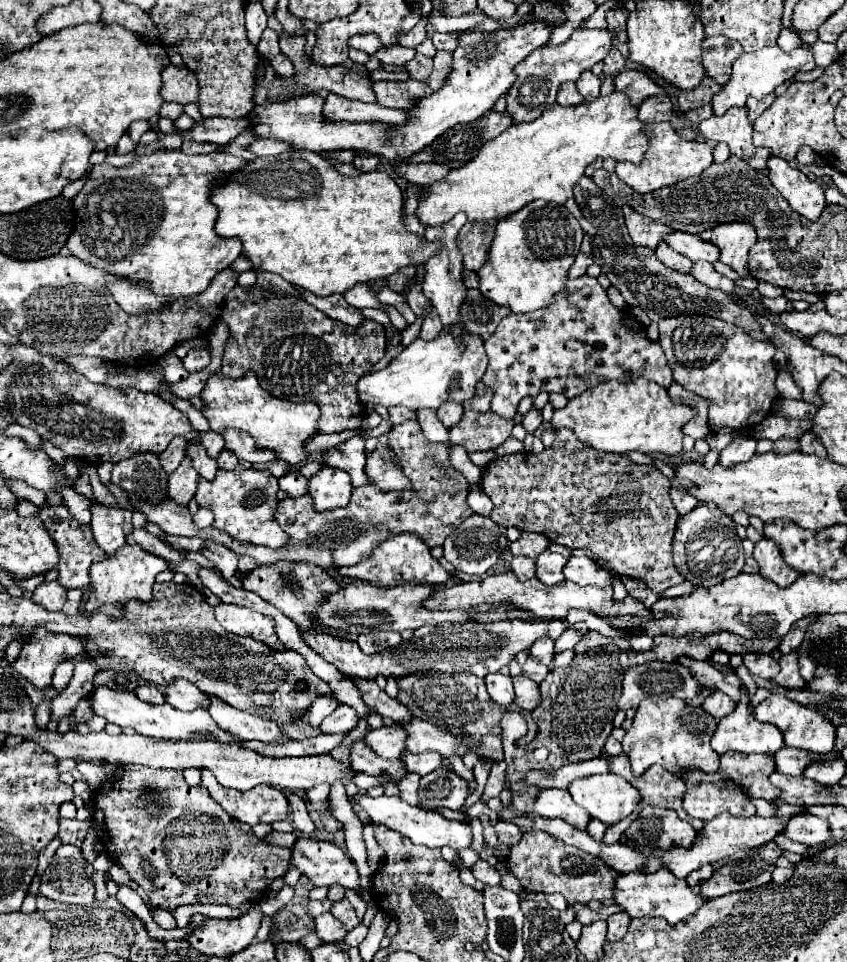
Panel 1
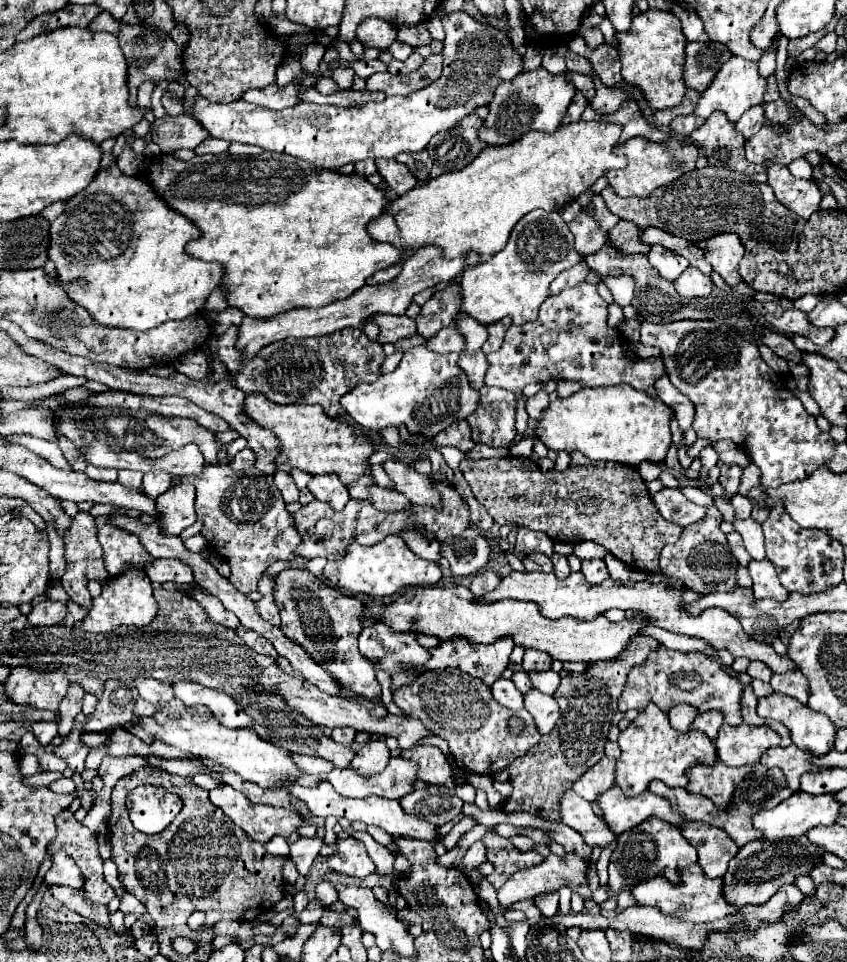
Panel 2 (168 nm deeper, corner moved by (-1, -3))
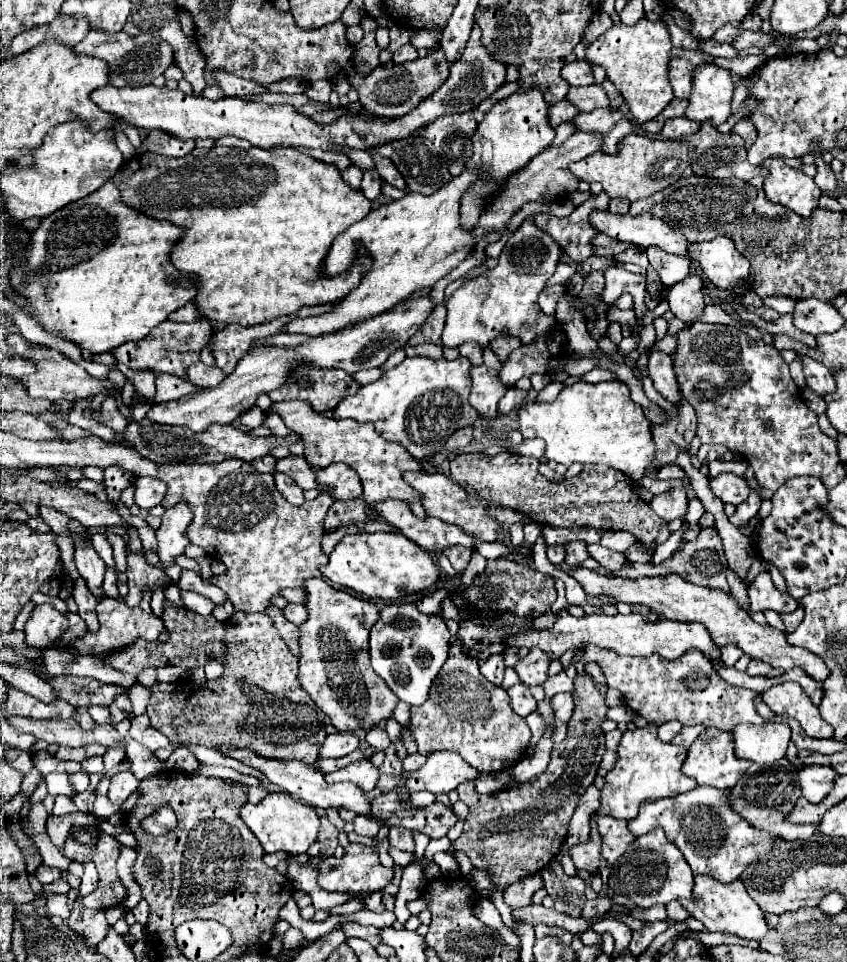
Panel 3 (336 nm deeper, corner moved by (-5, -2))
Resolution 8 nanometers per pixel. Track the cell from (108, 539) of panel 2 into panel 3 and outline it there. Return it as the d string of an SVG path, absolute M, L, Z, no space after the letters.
M129 553L127 555L127 587L129 593L125 595L125 603L135 607L143 599L143 593L153 593L157 589L167 589L171 579L159 567L153 567L145 561L143 553Z

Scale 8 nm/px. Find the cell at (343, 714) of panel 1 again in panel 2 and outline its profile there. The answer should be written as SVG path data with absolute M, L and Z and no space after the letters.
M345 726L345 728L335 728L333 734L331 734L331 738L333 738L335 742L343 744L343 746L351 746L353 736L355 736L355 730L351 730L349 726Z

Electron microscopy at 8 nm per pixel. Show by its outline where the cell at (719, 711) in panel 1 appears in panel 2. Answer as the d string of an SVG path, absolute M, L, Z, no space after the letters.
M711 710L711 712L703 712L703 714L699 714L697 718L695 718L695 722L691 724L691 730L701 730L701 732L705 732L709 738L717 738L717 732L719 732L719 726L723 724L723 716L715 710Z

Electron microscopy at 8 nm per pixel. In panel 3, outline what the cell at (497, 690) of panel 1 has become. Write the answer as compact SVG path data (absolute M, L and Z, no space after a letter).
M517 683L517 685L513 685L507 693L509 693L509 705L511 705L511 709L513 709L519 717L525 719L527 715L531 715L531 713L535 711L537 701L533 699L529 687Z

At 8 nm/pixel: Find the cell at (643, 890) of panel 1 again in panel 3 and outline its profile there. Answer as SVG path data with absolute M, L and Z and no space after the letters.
M697 875L693 897L695 899L681 901L681 903L697 921L701 921L705 925L707 931L733 933L733 935L739 935L739 937L745 937L745 939L761 939L769 929L767 921L765 921L765 913L751 899L751 895L747 893L743 881L721 883L721 881L715 881L713 877Z

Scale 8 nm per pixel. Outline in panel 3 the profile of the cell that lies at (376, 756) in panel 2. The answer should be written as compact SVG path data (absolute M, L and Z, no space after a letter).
M363 759L363 761L357 761L357 763L351 763L335 773L327 773L327 783L341 783L341 781L349 781L349 783L355 783L359 785L359 789L365 789L365 791L371 791L375 785L377 785L377 779L379 779L379 771L369 763L369 759Z

